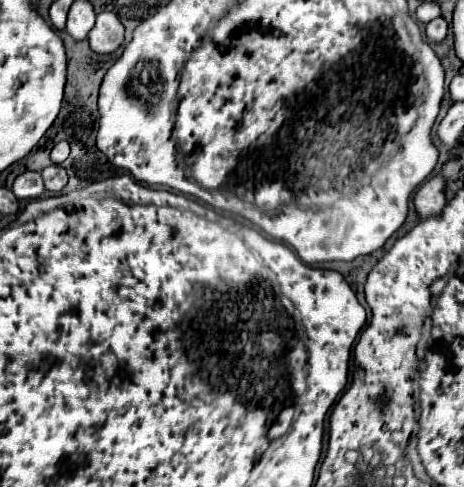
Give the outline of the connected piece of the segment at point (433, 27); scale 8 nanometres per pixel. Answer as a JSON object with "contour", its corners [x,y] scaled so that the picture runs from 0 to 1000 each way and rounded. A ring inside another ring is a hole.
{"contour":[[[944,35],[944,39],[935,39],[935,43],[914,51],[914,68],[918,68],[918,76],[927,84],[931,80],[957,80],[961,68],[966,68],[966,47],[953,35]]]}

